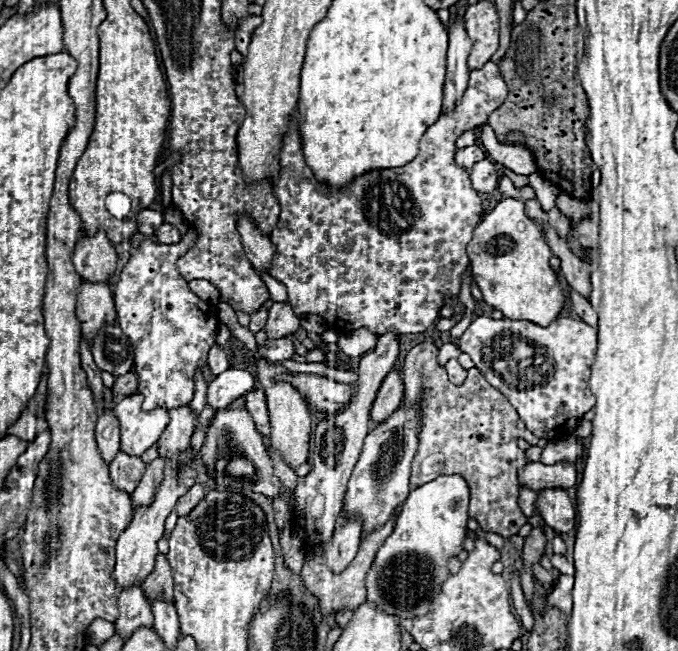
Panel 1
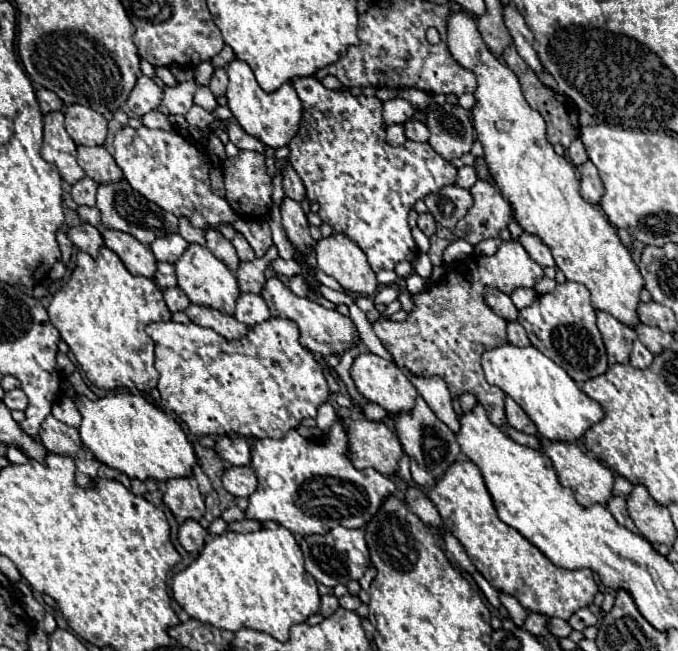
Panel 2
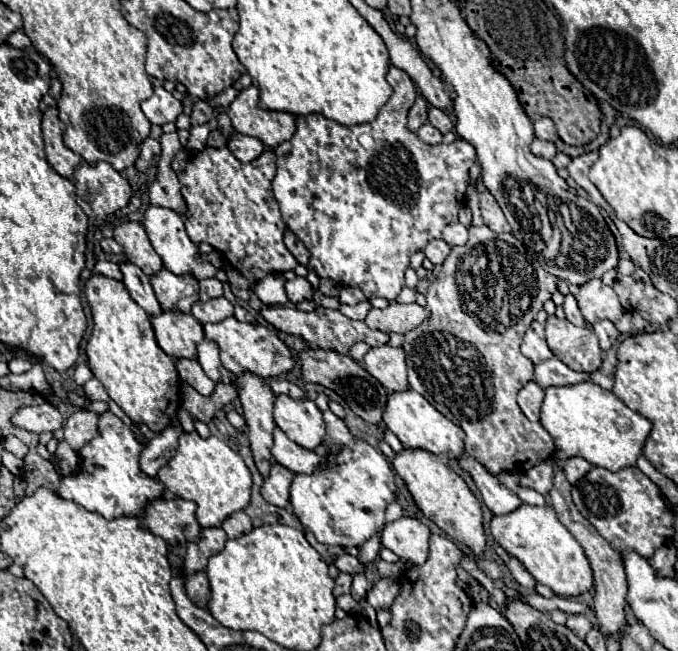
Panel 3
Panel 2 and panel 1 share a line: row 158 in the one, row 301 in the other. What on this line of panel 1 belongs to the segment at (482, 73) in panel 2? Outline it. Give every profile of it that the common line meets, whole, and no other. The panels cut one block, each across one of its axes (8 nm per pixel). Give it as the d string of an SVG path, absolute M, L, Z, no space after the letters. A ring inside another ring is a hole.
M516 198L498 202L476 226L474 238L468 244L472 276L484 294L484 302L510 320L528 320L538 326L554 322L566 306L564 290L550 266L552 256L544 224L528 218L524 202Z

